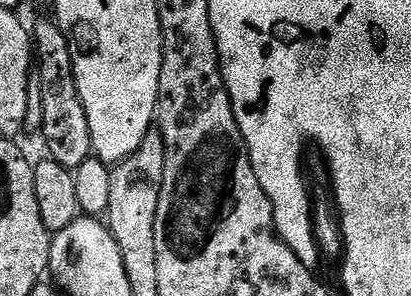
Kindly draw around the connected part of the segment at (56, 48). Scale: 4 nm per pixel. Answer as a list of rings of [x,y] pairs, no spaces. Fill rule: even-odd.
[[[55,20],[40,21],[30,29],[34,46],[34,73],[41,79],[43,116],[39,132],[44,134],[47,156],[62,163],[62,167],[75,171],[86,158],[93,156],[90,139],[90,119],[86,119],[86,107],[78,95],[78,83],[74,79],[74,63],[70,59],[70,47],[66,35]]]

